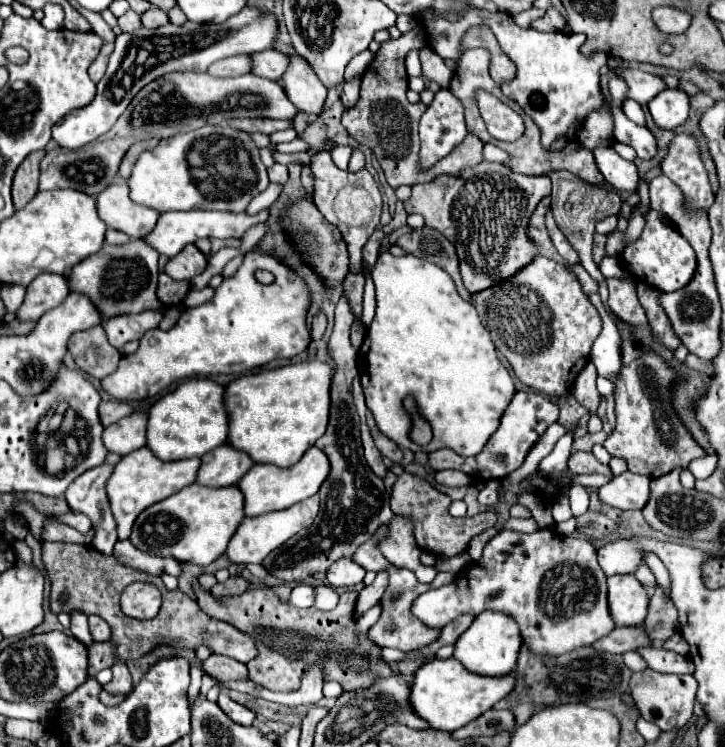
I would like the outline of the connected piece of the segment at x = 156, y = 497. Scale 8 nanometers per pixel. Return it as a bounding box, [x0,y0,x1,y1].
[106,449,200,539]

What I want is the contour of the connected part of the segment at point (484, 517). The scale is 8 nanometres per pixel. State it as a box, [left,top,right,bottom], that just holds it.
[390,475,498,555]

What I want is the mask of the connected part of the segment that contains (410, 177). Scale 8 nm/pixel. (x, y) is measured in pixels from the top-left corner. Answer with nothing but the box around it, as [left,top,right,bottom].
[342,29,484,189]

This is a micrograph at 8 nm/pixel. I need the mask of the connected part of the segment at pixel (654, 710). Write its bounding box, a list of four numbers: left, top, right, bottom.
[630,669,698,731]

